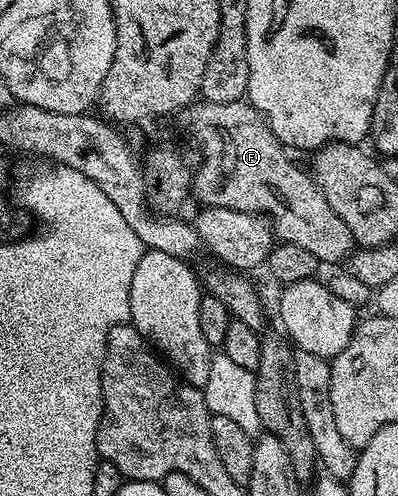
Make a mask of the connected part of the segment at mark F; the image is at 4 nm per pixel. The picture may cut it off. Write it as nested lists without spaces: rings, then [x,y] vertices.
[[[202,99],[200,102],[194,102],[184,109],[183,117],[185,116],[185,128],[189,131],[191,139],[197,143],[197,148],[201,151],[201,164],[196,165],[193,174],[193,190],[192,195],[198,196],[202,201],[202,205],[210,208],[226,208],[227,210],[239,210],[240,212],[252,212],[258,216],[268,218],[273,226],[274,237],[278,241],[286,244],[294,244],[295,246],[303,246],[303,250],[311,250],[311,254],[315,254],[315,258],[322,265],[337,264],[346,259],[354,251],[355,245],[351,238],[351,230],[347,230],[347,222],[343,222],[343,218],[339,218],[339,214],[335,214],[335,210],[331,210],[331,206],[327,203],[327,198],[323,198],[323,194],[318,190],[316,182],[313,181],[312,175],[308,171],[305,172],[288,156],[286,145],[279,142],[279,138],[271,130],[271,126],[261,117],[260,112],[253,109],[253,105],[245,100],[236,100],[235,102],[211,102],[210,100]]]

